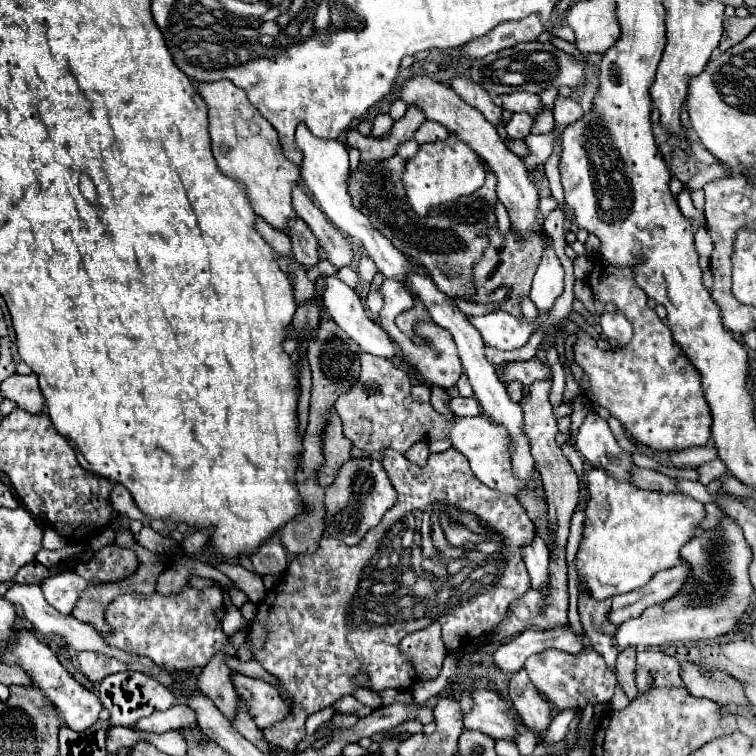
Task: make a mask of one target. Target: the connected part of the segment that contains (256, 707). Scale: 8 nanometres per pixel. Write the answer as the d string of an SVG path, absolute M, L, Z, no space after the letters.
M233 672L233 684L237 694L249 702L249 714L259 728L269 728L271 724L277 724L279 720L287 718L289 706L267 682Z

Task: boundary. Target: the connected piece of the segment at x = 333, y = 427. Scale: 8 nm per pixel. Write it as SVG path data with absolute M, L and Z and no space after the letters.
M331 414L331 420L327 420L327 428L323 428L323 466L319 468L319 472L315 472L321 488L327 488L333 482L341 464L351 458L351 446L351 440L347 440L343 434L339 416Z

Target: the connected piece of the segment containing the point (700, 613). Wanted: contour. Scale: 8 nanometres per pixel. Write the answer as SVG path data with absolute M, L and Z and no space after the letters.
M725 518L717 530L699 532L681 548L681 558L691 566L691 580L677 598L647 608L639 618L627 620L617 628L615 640L619 652L625 648L659 648L679 640L711 640L737 628L739 616L751 606L753 586L747 568L751 564L751 548L735 520Z

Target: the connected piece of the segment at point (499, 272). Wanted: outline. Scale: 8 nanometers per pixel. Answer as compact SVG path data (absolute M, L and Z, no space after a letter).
M489 228L489 238L491 238L489 248L485 250L481 262L475 264L475 274L473 274L475 286L477 286L475 302L497 302L501 306L501 310L505 310L513 316L521 316L519 298L527 296L529 290L531 290L531 280L533 280L535 268L541 260L543 234L539 232L531 238L527 238L525 244L521 244L513 238L511 232L501 236L497 232L497 228Z

